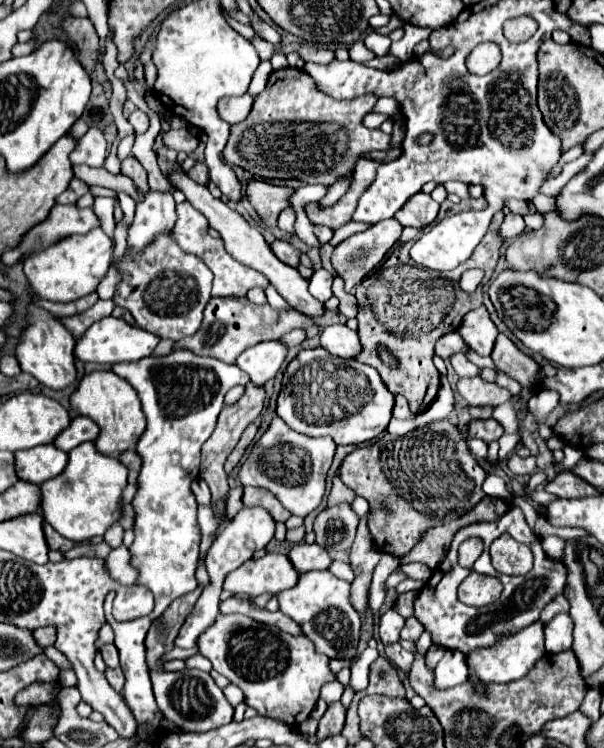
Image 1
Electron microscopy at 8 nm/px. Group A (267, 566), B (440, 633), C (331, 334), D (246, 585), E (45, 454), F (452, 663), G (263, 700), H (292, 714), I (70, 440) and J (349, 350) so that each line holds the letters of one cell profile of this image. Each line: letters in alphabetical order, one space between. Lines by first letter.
A D
B
C J
E
F
G H
I

